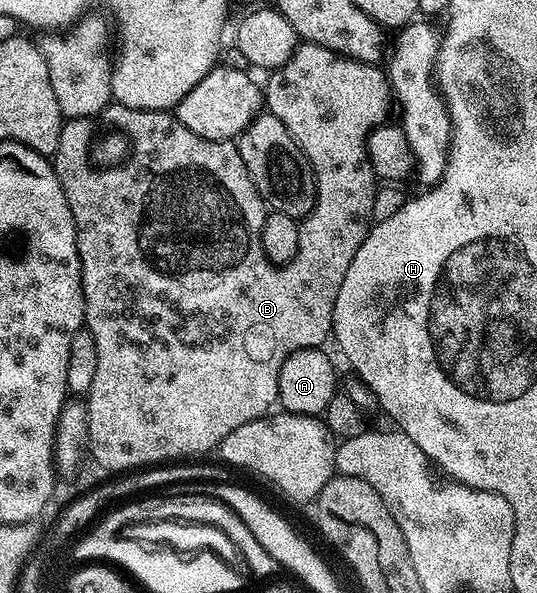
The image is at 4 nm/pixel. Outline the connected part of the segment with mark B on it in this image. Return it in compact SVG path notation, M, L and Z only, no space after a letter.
M300 42L296 45L296 50L286 63L280 68L275 69L276 80L267 77L266 82L269 84L304 84L304 116L312 116L312 120L320 120L320 148L324 148L324 164L328 164L328 180L340 180L340 192L332 192L332 196L328 196L328 204L336 204L336 208L332 208L332 212L324 212L324 224L320 224L320 252L297 252L297 256L288 264L277 266L269 260L260 260L260 252L263 250L262 242L259 240L262 234L263 224L260 220L256 220L256 224L252 224L252 216L248 216L248 208L244 208L244 200L232 200L232 184L220 184L220 180L216 180L216 146L218 140L207 140L198 134L194 134L194 130L186 130L186 126L182 126L182 122L177 120L171 111L166 112L148 112L142 118L142 122L146 122L142 134L134 132L132 128L126 128L126 170L114 170L120 172L120 178L110 178L110 176L98 176L104 182L96 182L92 184L94 190L92 192L64 192L66 194L66 202L70 206L70 214L74 218L74 226L76 227L76 249L80 255L80 273L82 274L82 294L84 295L84 322L86 331L94 334L94 346L98 346L98 370L94 373L94 382L90 385L86 397L86 407L88 410L88 438L86 448L92 451L92 456L105 468L108 472L124 472L129 470L144 470L149 466L160 466L165 462L176 462L181 458L179 456L196 456L199 452L208 452L217 449L222 441L226 438L226 434L230 434L234 430L238 430L238 426L246 426L246 422L251 420L259 420L269 415L271 404L275 405L279 401L278 394L278 374L282 370L282 362L286 362L286 358L290 358L290 354L294 354L303 348L323 349L324 343L329 343L332 331L332 315L334 314L334 302L338 298L338 290L342 286L342 278L346 278L346 270L350 270L350 262L354 262L354 254L358 254L358 246L362 246L362 242L368 237L370 221L372 220L372 207L374 206L374 198L376 197L376 189L378 187L378 178L372 173L372 167L368 161L368 134L376 127L377 124L385 123L389 119L388 116L388 100L390 104L390 89L386 72L383 67L375 64L364 64L360 60L351 60L348 56L341 56L340 53L323 48L317 44L309 44Z

